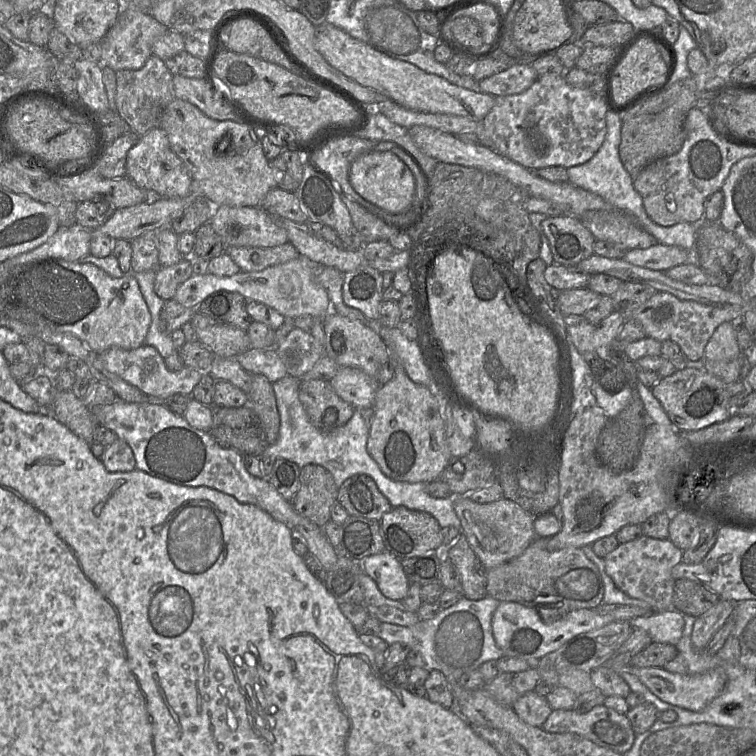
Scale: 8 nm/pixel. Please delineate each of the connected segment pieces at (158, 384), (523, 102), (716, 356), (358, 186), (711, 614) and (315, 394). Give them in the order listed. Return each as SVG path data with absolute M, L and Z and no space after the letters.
M146 344L131 350L111 347L97 354L106 370L116 374L128 384L138 388L146 396L158 399L167 399L174 394L191 396L194 387L205 374L207 374L204 371L186 366L179 371L170 371L167 369L165 361L158 351L153 346Z
M544 74L522 93L495 97L494 105L482 123L492 142L491 150L499 155L531 171L551 166L567 169L587 162L601 147L606 136L606 112L601 95L569 85L564 75Z
M731 322L720 324L707 342L704 357L710 361L731 360L741 353Z
M391 151L362 154L349 167L349 181L353 189L365 200L392 214L412 211L414 214L422 200L413 204L416 183L409 167Z
M719 599L711 609L692 621L691 641L695 649L703 651L715 633L731 616L734 602Z
M325 380L300 381L299 400L311 424L322 434L345 425L355 411Z

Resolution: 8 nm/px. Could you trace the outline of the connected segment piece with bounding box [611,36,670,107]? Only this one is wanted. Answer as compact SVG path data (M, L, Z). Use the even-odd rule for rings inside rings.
M651 37L641 38L621 58L611 77L612 103L622 107L632 102L648 85L662 76L667 69L670 57L668 53Z

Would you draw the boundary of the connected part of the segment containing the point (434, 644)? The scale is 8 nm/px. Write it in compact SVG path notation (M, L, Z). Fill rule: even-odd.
M491 596L472 601L462 597L455 605L441 610L431 620L422 620L413 626L381 623L378 637L389 646L402 643L418 652L426 668L441 672L450 682L458 682L462 675L479 669L488 661L498 661L504 654L493 636L492 617L500 601Z

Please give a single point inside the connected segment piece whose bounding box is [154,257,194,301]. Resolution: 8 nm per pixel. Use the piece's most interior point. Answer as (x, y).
(167, 278)

